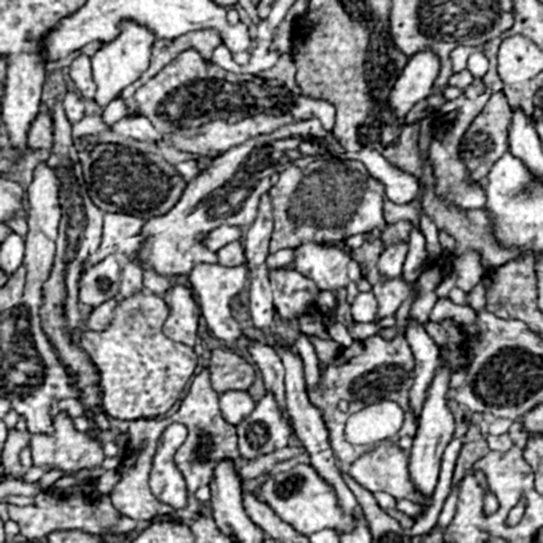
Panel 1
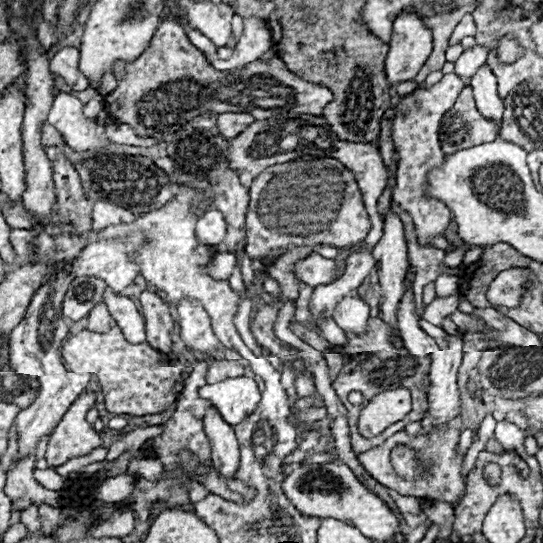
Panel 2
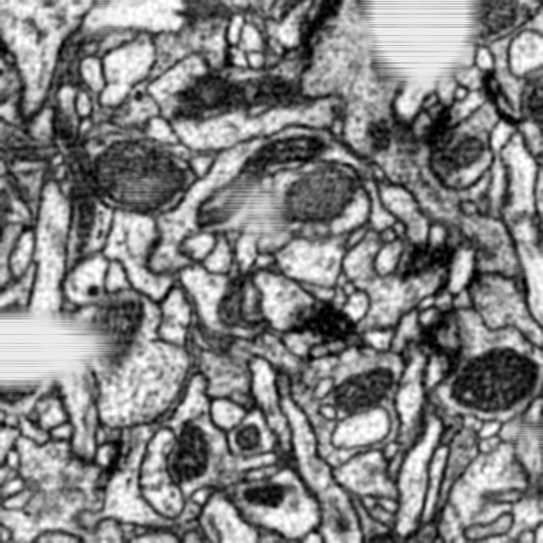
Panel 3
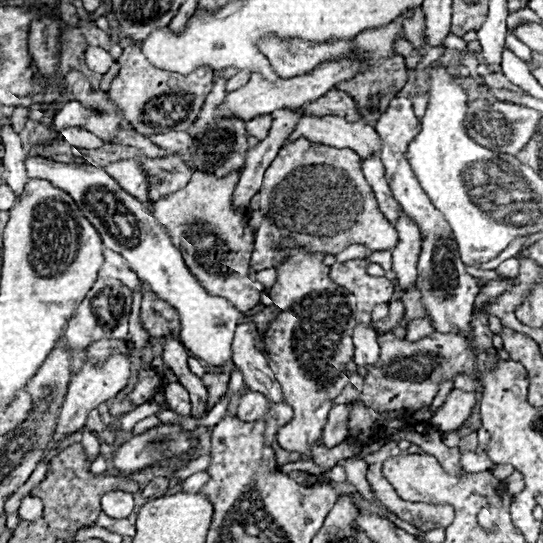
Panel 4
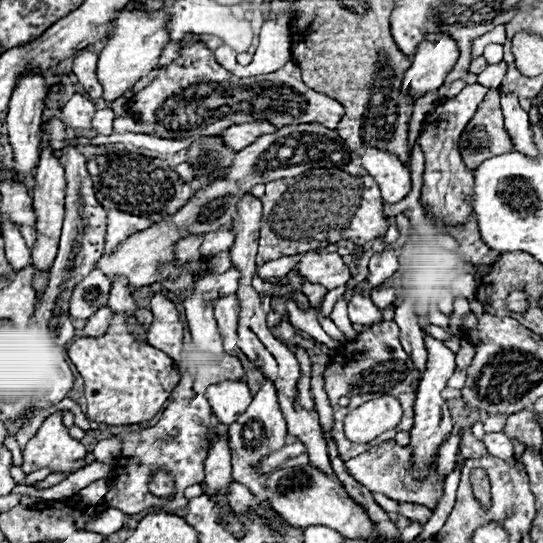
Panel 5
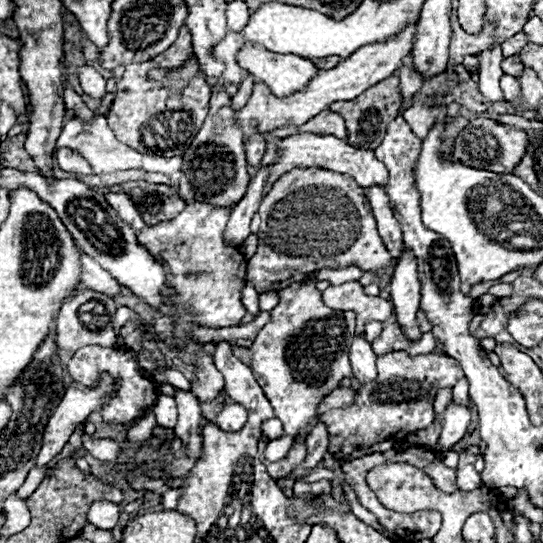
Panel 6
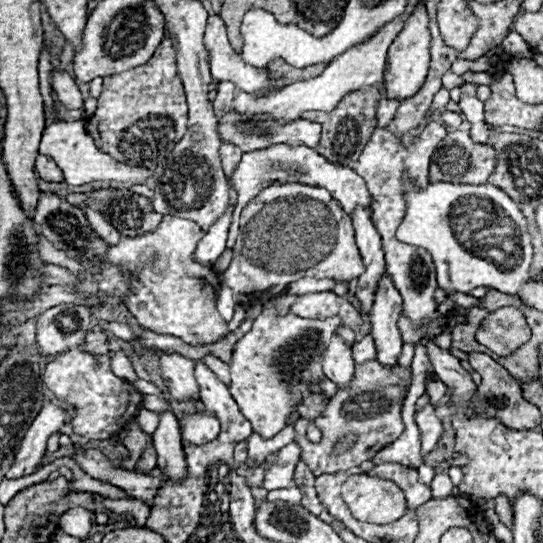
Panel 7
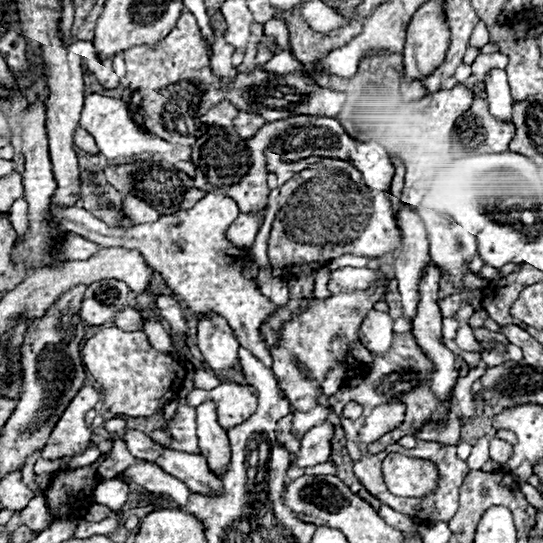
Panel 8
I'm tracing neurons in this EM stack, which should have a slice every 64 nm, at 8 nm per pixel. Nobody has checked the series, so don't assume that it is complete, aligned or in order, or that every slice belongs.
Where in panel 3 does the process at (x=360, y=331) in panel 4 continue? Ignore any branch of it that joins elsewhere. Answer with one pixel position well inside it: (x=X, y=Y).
(x=357, y=306)

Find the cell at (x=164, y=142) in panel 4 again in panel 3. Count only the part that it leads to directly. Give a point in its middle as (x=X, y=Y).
(x=84, y=106)

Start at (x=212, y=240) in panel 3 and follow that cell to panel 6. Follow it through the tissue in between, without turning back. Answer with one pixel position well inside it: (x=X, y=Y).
(x=238, y=231)

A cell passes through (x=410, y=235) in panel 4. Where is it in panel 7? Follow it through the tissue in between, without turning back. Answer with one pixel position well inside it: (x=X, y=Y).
(x=386, y=311)

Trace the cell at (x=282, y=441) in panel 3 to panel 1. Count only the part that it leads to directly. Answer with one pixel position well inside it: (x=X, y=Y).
(x=265, y=356)

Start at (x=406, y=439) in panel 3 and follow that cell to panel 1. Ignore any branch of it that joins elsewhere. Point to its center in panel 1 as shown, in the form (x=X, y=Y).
(x=425, y=350)

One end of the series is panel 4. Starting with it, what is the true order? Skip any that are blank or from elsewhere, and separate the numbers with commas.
4, 6, 7, 8, 2, 5, 1, 3

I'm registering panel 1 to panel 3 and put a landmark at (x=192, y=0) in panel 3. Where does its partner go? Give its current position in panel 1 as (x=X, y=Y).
(x=183, y=4)

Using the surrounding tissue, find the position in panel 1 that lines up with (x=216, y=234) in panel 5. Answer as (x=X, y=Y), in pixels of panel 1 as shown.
(x=229, y=224)

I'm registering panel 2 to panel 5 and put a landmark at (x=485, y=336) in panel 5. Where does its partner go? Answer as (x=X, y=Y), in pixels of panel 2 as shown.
(x=470, y=329)

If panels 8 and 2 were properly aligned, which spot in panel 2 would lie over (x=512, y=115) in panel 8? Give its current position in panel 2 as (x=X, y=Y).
(x=500, y=104)

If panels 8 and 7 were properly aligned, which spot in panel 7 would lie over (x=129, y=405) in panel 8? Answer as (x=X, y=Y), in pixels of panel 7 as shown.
(x=90, y=429)

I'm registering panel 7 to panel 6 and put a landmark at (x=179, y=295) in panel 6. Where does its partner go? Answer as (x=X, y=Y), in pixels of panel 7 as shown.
(x=156, y=305)

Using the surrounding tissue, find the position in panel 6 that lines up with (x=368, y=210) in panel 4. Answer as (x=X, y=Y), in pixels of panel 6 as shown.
(x=366, y=232)

